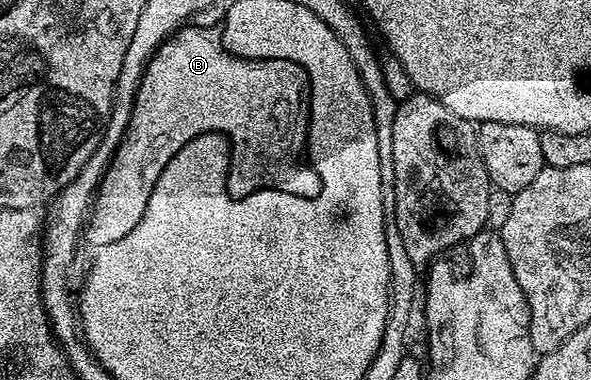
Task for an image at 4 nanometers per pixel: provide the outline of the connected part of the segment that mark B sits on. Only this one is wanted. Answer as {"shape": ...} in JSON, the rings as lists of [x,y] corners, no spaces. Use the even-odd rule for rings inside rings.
{"shape":[[[186,24],[181,29],[174,32],[169,39],[166,40],[153,53],[149,62],[145,66],[143,72],[143,80],[137,89],[137,98],[133,102],[133,111],[129,117],[129,127],[125,130],[121,142],[117,146],[117,150],[113,153],[113,160],[105,169],[105,174],[101,177],[101,185],[97,188],[97,196],[93,200],[93,209],[89,211],[89,217],[83,231],[84,241],[89,241],[93,248],[100,248],[107,244],[115,244],[115,240],[123,240],[123,236],[127,236],[127,232],[131,232],[131,228],[135,228],[135,224],[139,224],[139,220],[143,220],[143,212],[147,208],[147,200],[151,200],[151,192],[155,188],[155,184],[159,180],[159,176],[163,172],[163,168],[167,168],[170,160],[187,145],[191,140],[195,140],[200,134],[219,134],[224,136],[229,144],[229,171],[225,173],[225,190],[232,198],[246,198],[252,194],[260,194],[262,190],[279,190],[284,194],[294,194],[300,198],[315,198],[319,196],[321,191],[321,181],[315,172],[312,163],[304,158],[305,146],[307,150],[307,137],[309,134],[309,77],[307,72],[299,64],[295,64],[289,59],[267,58],[264,60],[254,60],[252,58],[240,58],[226,50],[221,43],[221,32],[216,25],[214,26],[193,26],[194,24]]]}

